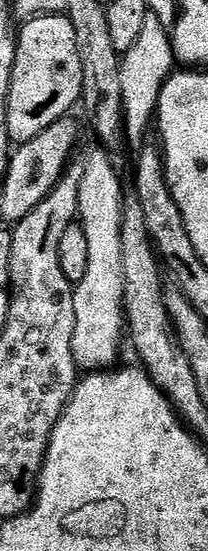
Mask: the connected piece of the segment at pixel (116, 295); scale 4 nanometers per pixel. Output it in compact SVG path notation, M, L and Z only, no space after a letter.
M97 150L84 160L84 186L78 189L78 215L88 238L88 274L74 290L76 330L72 338L74 361L82 370L110 370L115 367L118 347L124 340L126 283L120 258L122 229L122 176L110 161L111 153Z

